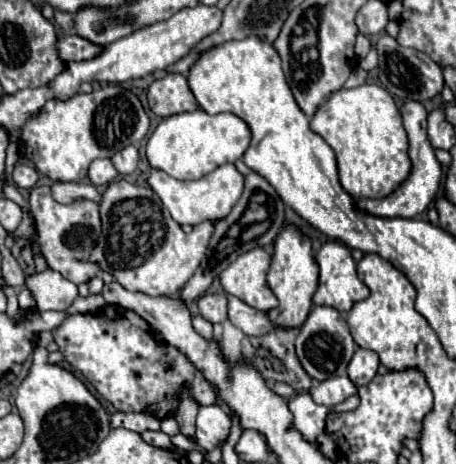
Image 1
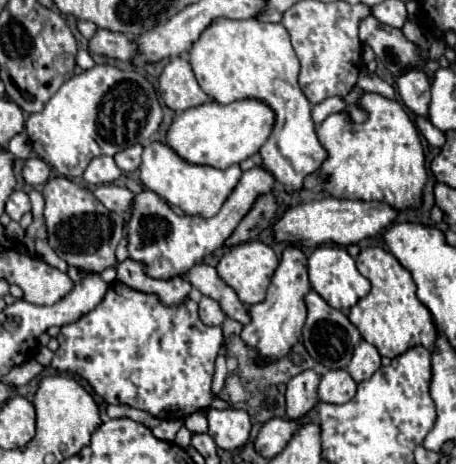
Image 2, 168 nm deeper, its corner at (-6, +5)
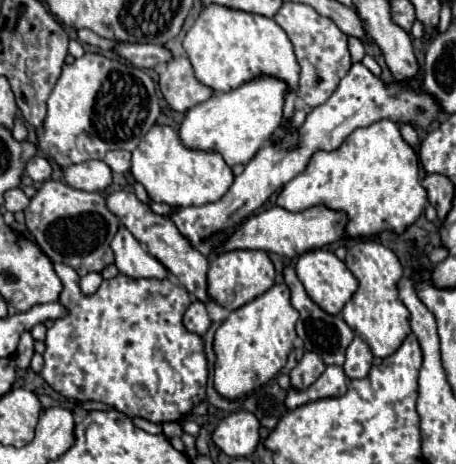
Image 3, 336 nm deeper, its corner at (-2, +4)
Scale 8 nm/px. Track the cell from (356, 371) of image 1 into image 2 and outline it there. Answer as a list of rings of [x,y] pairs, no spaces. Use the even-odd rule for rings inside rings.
[[[361,340],[353,352],[353,358],[347,366],[347,372],[351,374],[351,378],[355,382],[363,382],[363,380],[371,378],[373,372],[379,368],[381,368],[381,356],[379,356],[377,348],[373,344]]]

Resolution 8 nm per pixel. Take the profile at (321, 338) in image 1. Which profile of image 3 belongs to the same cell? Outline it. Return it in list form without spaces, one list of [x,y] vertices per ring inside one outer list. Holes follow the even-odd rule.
[[[285,269],[285,283],[291,289],[291,305],[299,311],[299,321],[297,321],[297,335],[303,339],[305,349],[317,353],[325,365],[343,365],[345,361],[345,351],[349,343],[353,341],[353,329],[343,321],[341,315],[329,315],[325,313],[313,299],[307,295],[303,283],[299,281],[295,269]]]

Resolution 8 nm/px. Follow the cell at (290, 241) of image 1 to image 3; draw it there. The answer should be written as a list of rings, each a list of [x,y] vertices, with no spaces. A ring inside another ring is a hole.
[[[275,283],[269,291],[255,297],[251,303],[231,311],[225,323],[215,333],[215,389],[227,399],[239,399],[251,393],[255,387],[273,379],[287,363],[287,355],[293,349],[295,323],[299,313],[289,303],[289,287]]]

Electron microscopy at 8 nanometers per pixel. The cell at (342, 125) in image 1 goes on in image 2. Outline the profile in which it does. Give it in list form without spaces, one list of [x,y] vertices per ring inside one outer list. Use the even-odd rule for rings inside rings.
[[[365,92],[361,106],[369,112],[367,122],[355,124],[345,112],[337,112],[317,128],[327,158],[315,174],[305,178],[303,190],[313,194],[327,192],[333,198],[347,200],[387,202],[389,206],[395,206],[397,212],[419,208],[427,184],[427,170],[417,126],[399,102],[387,100],[381,94]]]

